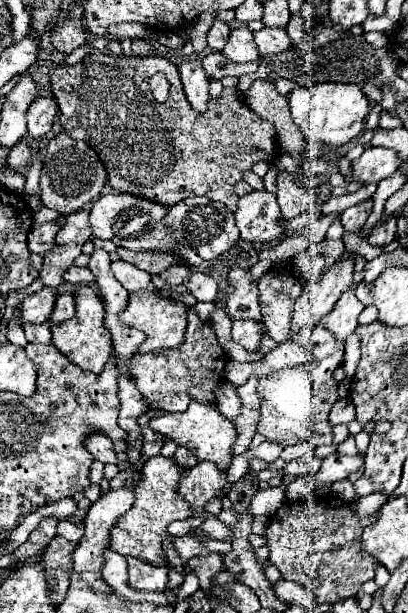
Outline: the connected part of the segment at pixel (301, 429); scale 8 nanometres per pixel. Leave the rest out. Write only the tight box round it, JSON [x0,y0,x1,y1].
[257,325,345,447]

